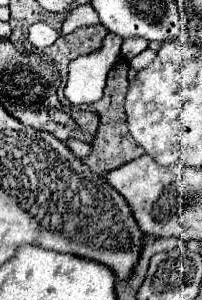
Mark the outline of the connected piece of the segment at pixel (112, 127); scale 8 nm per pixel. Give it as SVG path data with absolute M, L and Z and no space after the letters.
M125 62L117 64L117 68L113 68L113 72L109 72L107 76L107 88L105 88L105 96L103 100L91 104L79 105L79 110L93 111L101 116L99 128L95 138L91 140L91 154L81 158L81 162L95 174L107 174L115 168L119 168L121 164L127 164L129 160L143 156L145 150L141 146L137 146L137 142L129 136L127 130L127 122L125 122L125 110L123 110L123 102L125 102L125 92L127 92L127 66Z

